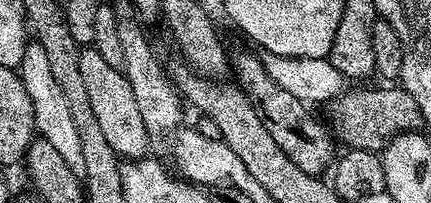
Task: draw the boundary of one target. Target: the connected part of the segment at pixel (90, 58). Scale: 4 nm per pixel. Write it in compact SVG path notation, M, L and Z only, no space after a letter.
M88 45L78 57L78 70L82 82L86 85L86 97L90 101L90 109L94 109L94 118L106 141L110 141L110 149L114 149L117 157L124 161L143 159L149 154L150 136L142 121L142 113L138 113L138 105L134 101L134 92L130 89L130 81L126 81L123 71L110 69L110 65L102 58L96 48Z

